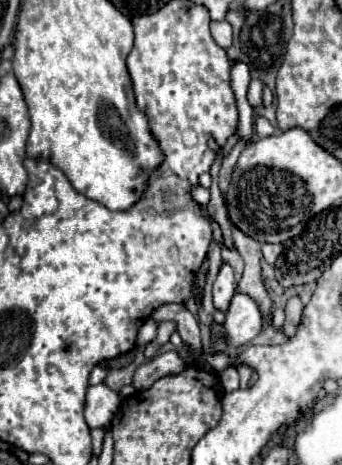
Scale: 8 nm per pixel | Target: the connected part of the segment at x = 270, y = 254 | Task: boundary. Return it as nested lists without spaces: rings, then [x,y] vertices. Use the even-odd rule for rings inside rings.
[[[265,243],[265,245],[261,247],[261,251],[263,251],[263,259],[265,259],[269,265],[273,265],[273,263],[277,261],[277,257],[281,255],[283,247],[281,247],[281,245],[269,245],[269,243]]]

